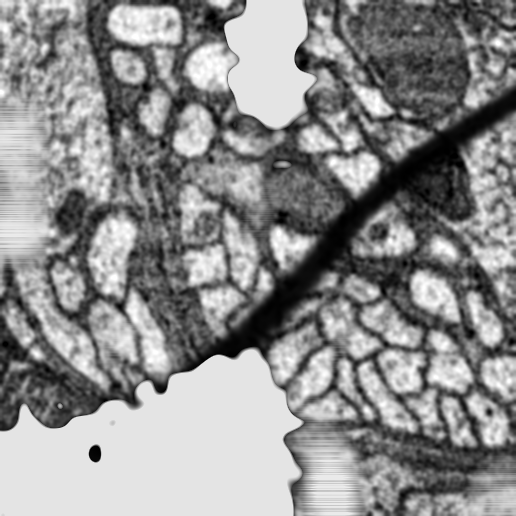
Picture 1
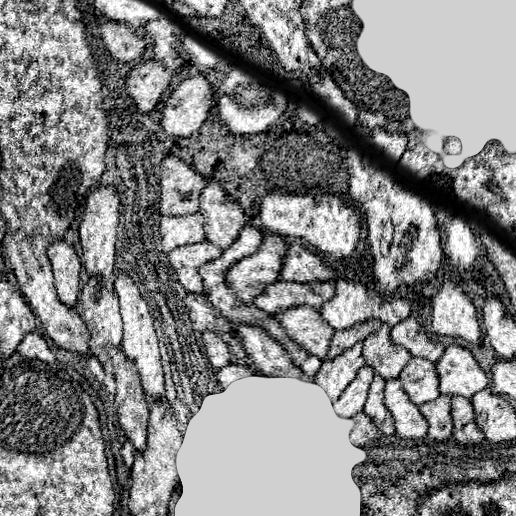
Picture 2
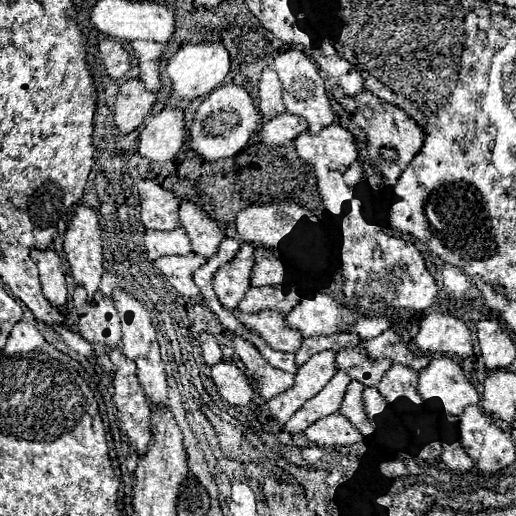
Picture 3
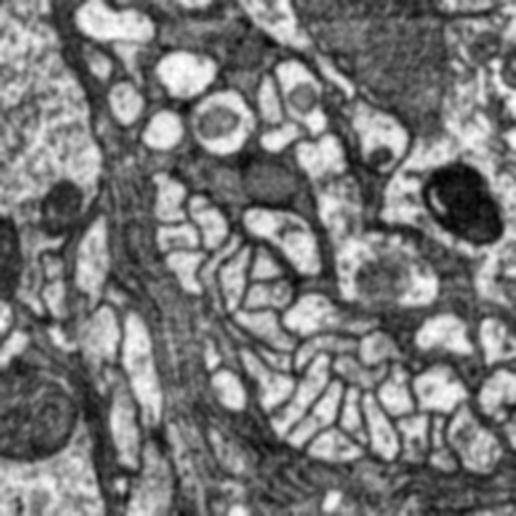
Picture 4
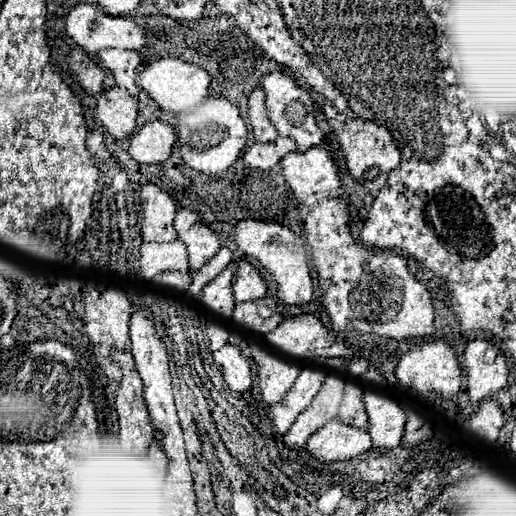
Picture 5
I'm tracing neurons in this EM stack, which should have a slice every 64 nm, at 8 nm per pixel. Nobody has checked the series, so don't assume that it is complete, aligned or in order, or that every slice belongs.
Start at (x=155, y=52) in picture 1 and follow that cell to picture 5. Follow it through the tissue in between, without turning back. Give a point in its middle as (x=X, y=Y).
(x=124, y=65)

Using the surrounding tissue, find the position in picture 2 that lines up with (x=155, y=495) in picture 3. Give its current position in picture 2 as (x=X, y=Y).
(x=150, y=509)

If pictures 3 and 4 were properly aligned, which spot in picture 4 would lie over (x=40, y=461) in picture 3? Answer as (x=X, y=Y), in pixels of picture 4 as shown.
(x=31, y=476)

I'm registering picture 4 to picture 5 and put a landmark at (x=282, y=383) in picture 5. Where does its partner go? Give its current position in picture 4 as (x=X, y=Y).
(x=275, y=402)

